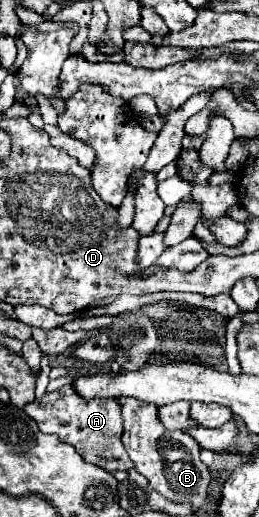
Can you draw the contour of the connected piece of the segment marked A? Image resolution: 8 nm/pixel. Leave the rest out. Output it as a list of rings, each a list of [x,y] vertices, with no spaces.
[[[65,385],[53,393],[45,393],[43,399],[35,399],[23,409],[31,419],[37,421],[43,433],[55,433],[63,443],[73,445],[79,455],[87,463],[95,463],[105,467],[109,473],[119,469],[129,471],[135,469],[133,461],[125,453],[121,435],[123,435],[123,417],[121,403],[117,399],[99,399],[99,401],[83,401],[71,385]]]

